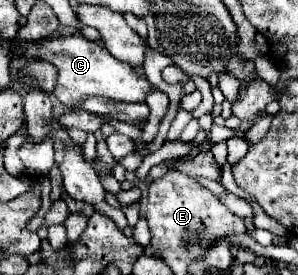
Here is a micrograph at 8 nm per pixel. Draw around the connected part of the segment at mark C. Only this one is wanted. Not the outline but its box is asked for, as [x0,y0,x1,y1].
[22,34,154,108]

